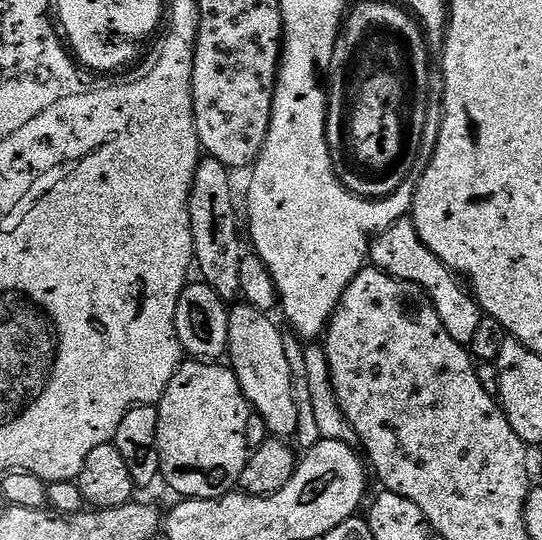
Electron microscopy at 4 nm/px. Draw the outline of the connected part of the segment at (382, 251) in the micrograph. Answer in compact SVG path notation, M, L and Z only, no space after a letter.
M411 219L395 220L383 232L372 237L370 264L380 272L416 285L426 297L427 303L438 314L442 326L446 326L446 334L450 334L450 338L454 338L454 342L465 346L470 346L474 342L474 333L478 331L478 322L482 315L480 304L471 291L458 279L457 273L453 272L451 268L447 268L424 245L422 238L418 238L418 230L412 225Z

